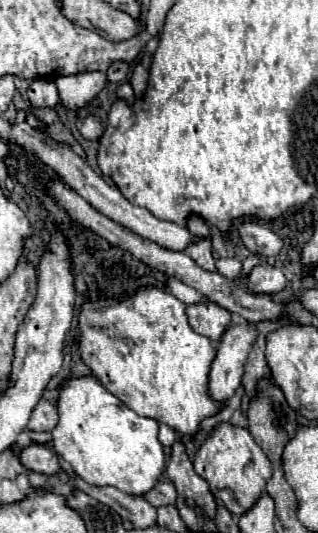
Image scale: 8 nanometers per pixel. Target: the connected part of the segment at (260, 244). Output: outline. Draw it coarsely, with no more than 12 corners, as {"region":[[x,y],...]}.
{"region":[[258,222],[240,224],[250,252],[276,256],[282,240]]}

